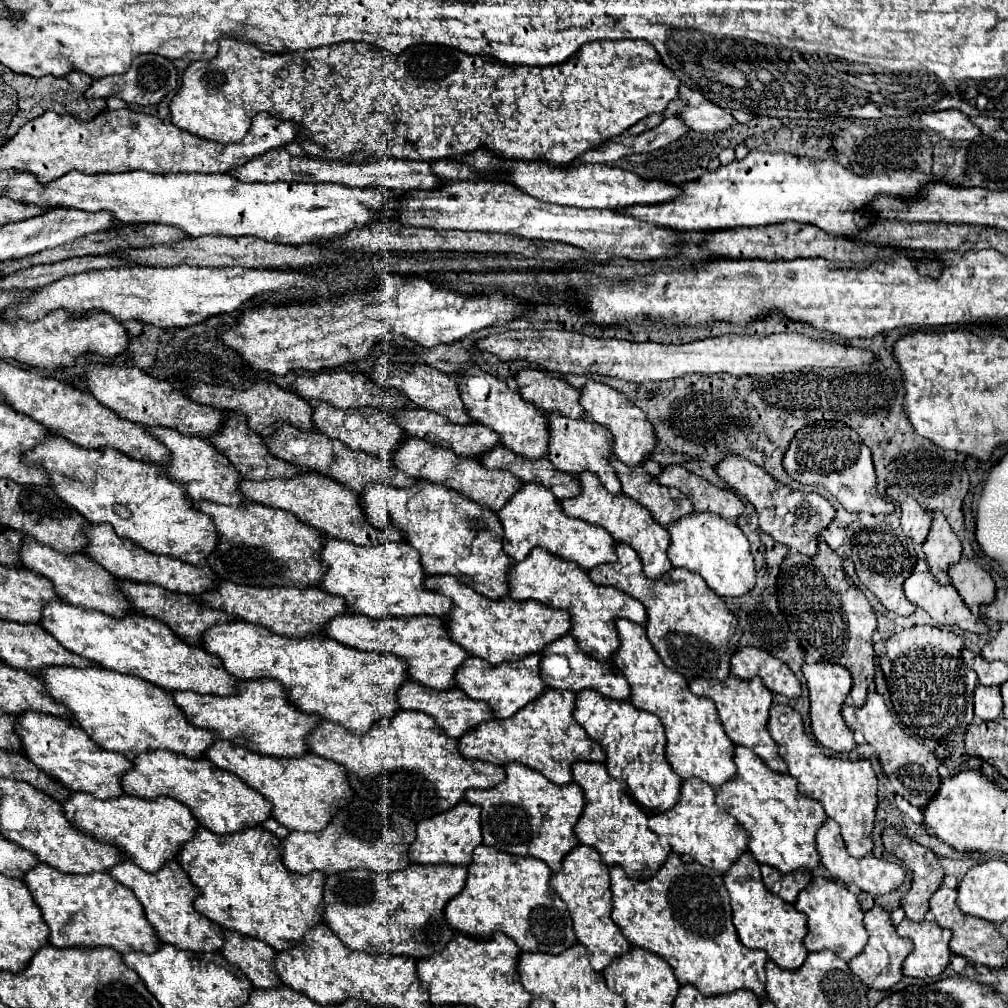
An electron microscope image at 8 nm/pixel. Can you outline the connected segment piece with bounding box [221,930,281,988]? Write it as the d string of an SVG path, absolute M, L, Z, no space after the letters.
M225 930L225 944L221 954L225 960L237 964L255 988L281 986L279 976L271 970L275 950L269 944L251 936L243 936L235 930Z

